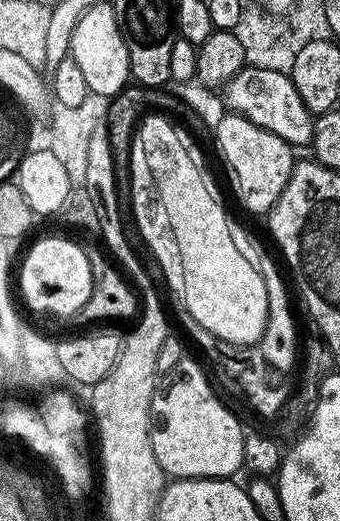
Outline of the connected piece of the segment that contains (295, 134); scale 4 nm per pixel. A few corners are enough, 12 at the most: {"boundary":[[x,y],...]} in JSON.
{"boundary":[[245,66],[222,95],[290,145],[311,145],[314,117],[289,73]]}

